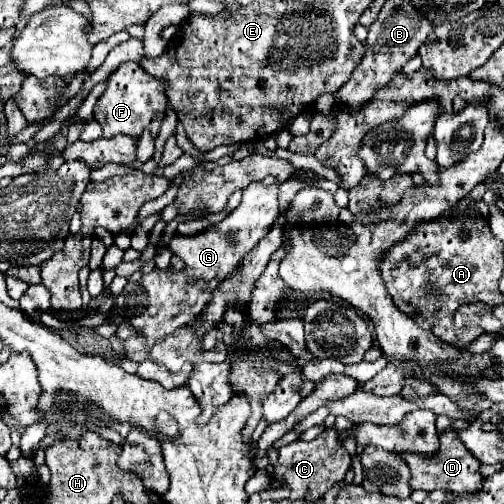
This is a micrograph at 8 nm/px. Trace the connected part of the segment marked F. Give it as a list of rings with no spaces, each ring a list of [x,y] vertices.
[[[126,61],[126,63],[120,63],[120,67],[114,73],[108,75],[106,91],[98,97],[94,107],[94,119],[100,123],[104,137],[122,133],[132,139],[138,139],[144,129],[148,129],[152,137],[156,137],[160,129],[158,115],[164,115],[166,105],[168,105],[168,99],[164,93],[164,83],[144,73],[144,69],[140,69],[138,63]]]

